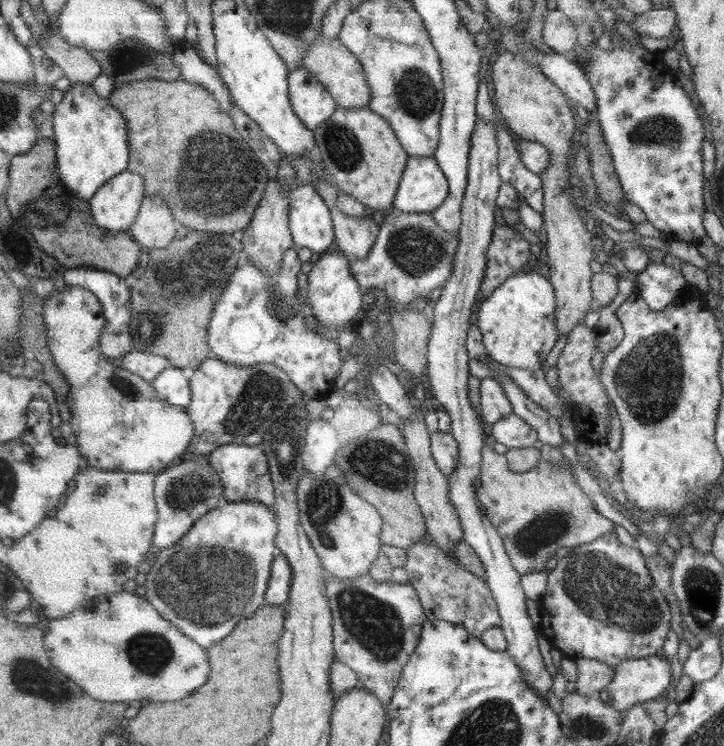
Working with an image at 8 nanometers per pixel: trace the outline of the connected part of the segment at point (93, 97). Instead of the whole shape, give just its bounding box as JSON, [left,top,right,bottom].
[53,84,130,202]

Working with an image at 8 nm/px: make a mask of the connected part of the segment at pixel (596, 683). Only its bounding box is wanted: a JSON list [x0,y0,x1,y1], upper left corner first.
[574,659,613,695]

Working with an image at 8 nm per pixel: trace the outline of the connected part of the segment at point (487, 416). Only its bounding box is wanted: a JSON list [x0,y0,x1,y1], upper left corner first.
[479,378,514,426]

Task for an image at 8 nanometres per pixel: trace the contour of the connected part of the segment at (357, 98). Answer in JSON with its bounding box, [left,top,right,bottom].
[303,36,371,108]

